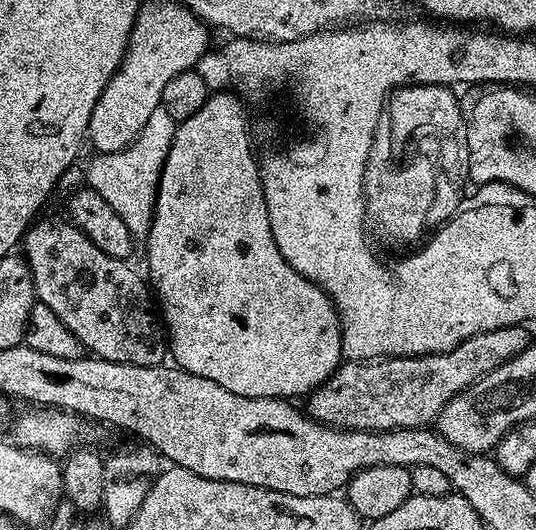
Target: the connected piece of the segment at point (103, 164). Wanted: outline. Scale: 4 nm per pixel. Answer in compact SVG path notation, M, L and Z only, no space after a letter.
M161 104L147 120L140 135L126 149L109 154L97 153L96 159L88 166L87 185L98 192L98 196L102 196L102 200L106 200L106 204L118 212L118 216L122 216L126 228L130 228L134 236L147 235L152 227L160 175L164 171L177 125Z

